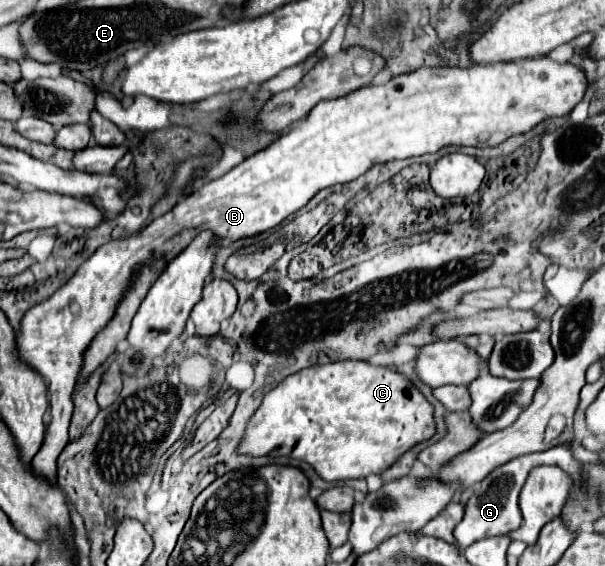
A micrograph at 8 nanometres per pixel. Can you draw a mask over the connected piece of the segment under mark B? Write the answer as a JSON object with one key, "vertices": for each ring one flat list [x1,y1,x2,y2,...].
{"vertices":[[538,57,538,59,528,59,528,61,524,61,524,63,492,63,492,65,472,65,472,67,466,67,466,69,460,69,460,67,422,67,422,69,416,69,416,71,412,71,412,73,406,73,406,75,398,75,398,77,392,77,388,83,384,83,384,85,372,85,372,87,362,87,362,89,358,89,358,91,352,91,352,93,348,93,348,95,344,95,344,97,338,97,338,99,330,99,330,101,320,101,302,121,298,121,294,127,292,127,292,131,290,133,284,133,282,137,278,137,274,143,270,143,266,149,262,149,262,151,258,151,258,153,254,153,254,155,250,155,250,157,246,157,240,165,236,165,232,171,228,171,226,175,222,175,222,177,218,177,218,179,214,179,214,181,208,181,208,183,204,183,200,189,196,189,194,193,190,193,188,197,184,197,180,203,176,203,166,215,162,215,162,217,158,217,158,219,154,219,146,229,142,229,142,231,138,231,136,235,132,235,130,239,126,239,126,241,110,241,110,243,106,243,106,245,102,245,102,247,98,247,96,249,96,253,84,263,84,265,80,265,80,269,74,273,74,277,64,285,64,287,60,287,52,297,48,297,48,299,44,299,42,303,38,303,38,305,34,305,32,309,28,309,26,313,24,313,24,317,22,317,22,321,20,321,20,329,16,331,16,355,28,365,28,367,32,367,32,369,36,369,36,373,40,373,44,379,46,379,46,383,48,383,48,391,50,391,50,415,52,415,52,419,50,419,50,425,48,425,48,431,46,431,46,439,44,439,44,445,42,445,42,449,34,455,34,459,32,459,32,471,38,475,38,477,42,477,44,481,48,481,48,483,56,483,56,471,58,471,58,467,56,467,56,459,58,459,58,455,62,453,64,447,66,447,66,443,68,443,68,425,70,425,70,417,72,417,72,411,74,411,74,403,72,403,72,391,74,391,74,387,76,387,76,379,78,379,78,373,80,373,80,365,82,365,82,353,84,353,84,349,90,345,90,341,92,341,92,337,104,327,104,323,108,323,110,319,112,319,112,315,114,315,114,307,118,305,118,299,124,295,124,287,128,287,128,279,130,279,130,275,132,275,132,269,136,267,136,265,140,265,144,259,148,261,150,257,162,257,164,255,164,259,166,261,172,261,184,247,188,247,188,243,200,233,200,231,204,231,204,229,210,229,210,231,216,231,216,235,222,239,222,243,224,245,228,245,228,243,232,243,232,241,236,241,236,239,240,239,240,237,252,237,252,235,258,235,258,233,262,233,262,231,268,231,268,229,272,229,272,227,276,227,276,225,280,225,288,215,292,215,294,211,298,211,298,209,302,209,320,189,326,189,326,187,332,187,332,185,338,185,338,183,348,183,348,181,354,181,358,175,362,175,362,173,366,173,372,165,376,165,376,163,388,163,388,161,394,161,394,159,408,159,408,157,414,157,414,155,424,155,424,153,436,153,438,149,442,149,444,145,472,145,472,147,494,147,494,145,498,145,498,143,502,143,504,139,508,139,508,137,512,137,512,135,516,135,516,133,526,133,526,131,530,131,536,123,540,123,540,121,544,121,544,119,550,119,550,117,562,117,562,115,568,115,580,101,582,101,582,97,584,97,584,91,586,91,586,87,588,87,588,83,586,83,586,77,584,77,584,73,578,69,578,67,574,67,572,63,556,63,556,61,552,61,552,59,548,59,548,57]]}

